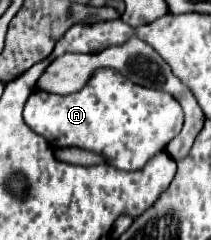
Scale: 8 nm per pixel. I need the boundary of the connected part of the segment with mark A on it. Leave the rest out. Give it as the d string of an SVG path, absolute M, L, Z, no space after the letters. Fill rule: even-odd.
M96 69L84 89L72 95L54 95L34 89L24 107L26 125L40 133L54 149L80 147L110 159L110 165L134 171L142 169L150 157L164 151L168 141L182 129L184 113L180 103L166 91L132 83L116 69Z

